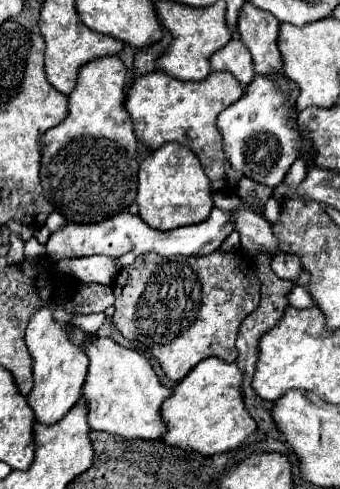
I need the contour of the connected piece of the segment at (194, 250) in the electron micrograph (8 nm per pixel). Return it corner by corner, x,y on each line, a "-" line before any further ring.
213,207
207,221
189,225
189,227
177,227
171,231
157,231
139,217
131,215
129,211
117,213
109,217
107,221
99,223
67,223
65,227
51,233
47,241
47,255
53,261
69,259
69,257
85,257
85,255
109,255
109,257
121,257
129,251
135,255
145,253
157,253
161,257
173,257
187,255
209,255
219,249
219,245
227,239
227,235
233,231
233,219
229,213

